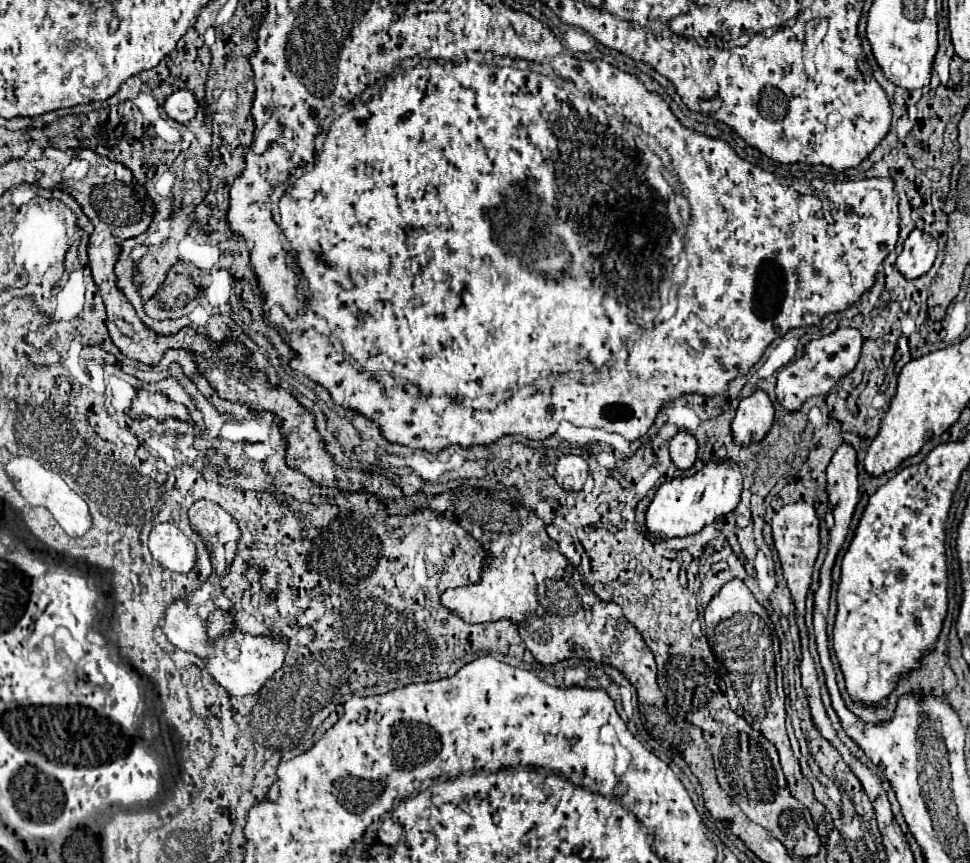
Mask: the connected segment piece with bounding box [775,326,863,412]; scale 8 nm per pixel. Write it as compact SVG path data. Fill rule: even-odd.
M841 326L823 338L815 338L815 340L807 342L803 356L789 362L787 366L783 366L777 372L775 394L777 394L777 400L781 402L781 406L785 410L793 412L793 410L799 410L807 398L819 396L819 394L829 394L829 390L839 382L839 378L855 368L859 354L861 354L861 344L863 344L861 332L857 328L849 328L849 326Z

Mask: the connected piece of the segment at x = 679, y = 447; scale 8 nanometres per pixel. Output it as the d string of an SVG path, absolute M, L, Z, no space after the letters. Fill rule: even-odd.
M685 430L677 432L671 440L669 452L671 452L671 460L675 462L677 468L681 468L681 470L691 468L695 458L697 458L697 440L695 440L695 436L685 432Z

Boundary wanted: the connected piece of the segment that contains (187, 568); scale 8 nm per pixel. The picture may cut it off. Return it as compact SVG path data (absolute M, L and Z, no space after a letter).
M175 524L153 526L149 550L157 562L177 574L189 574L197 564L195 544Z

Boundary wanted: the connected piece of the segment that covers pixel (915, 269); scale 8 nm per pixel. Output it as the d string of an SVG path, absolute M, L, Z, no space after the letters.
M913 230L903 244L903 252L899 254L895 266L907 280L915 280L931 270L935 256L937 240L923 230Z

